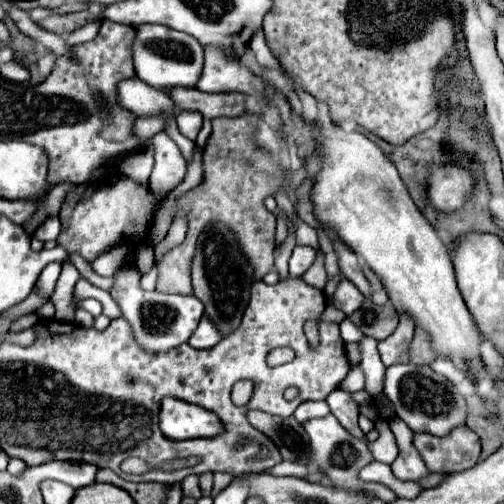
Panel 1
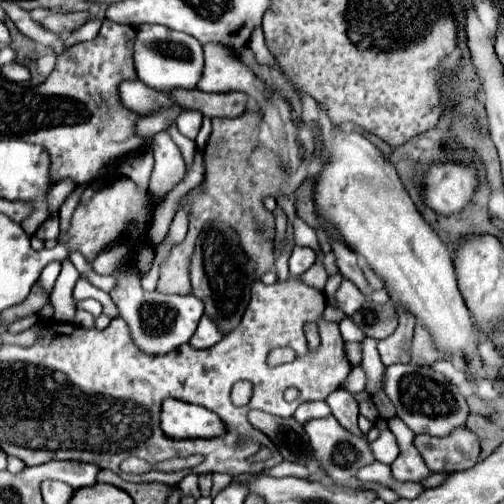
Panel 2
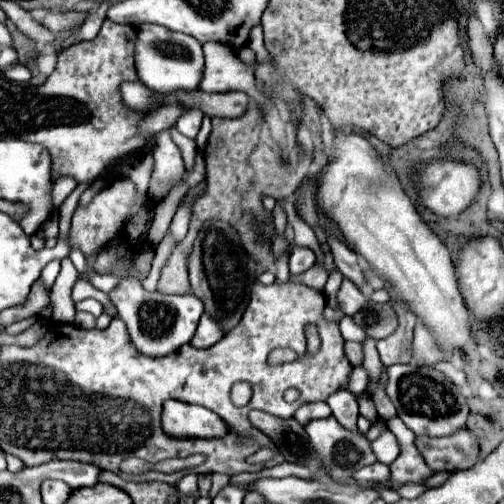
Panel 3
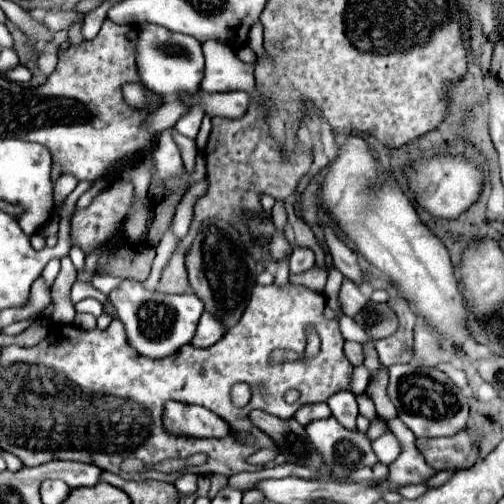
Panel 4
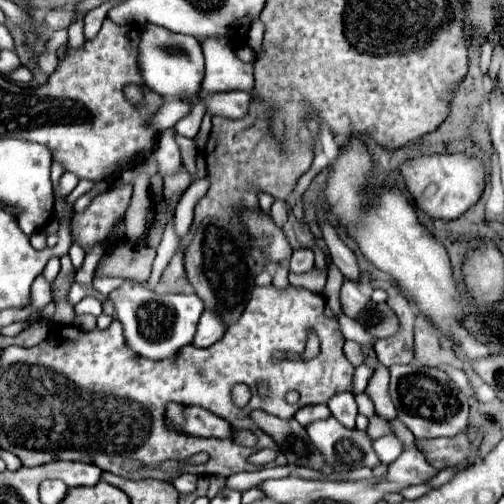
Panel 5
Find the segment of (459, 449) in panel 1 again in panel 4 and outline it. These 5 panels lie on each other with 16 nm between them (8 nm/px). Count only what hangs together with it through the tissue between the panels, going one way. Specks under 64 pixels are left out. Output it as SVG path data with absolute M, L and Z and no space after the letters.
M468 430L450 438L416 438L416 446L436 472L462 470L478 460L476 438Z

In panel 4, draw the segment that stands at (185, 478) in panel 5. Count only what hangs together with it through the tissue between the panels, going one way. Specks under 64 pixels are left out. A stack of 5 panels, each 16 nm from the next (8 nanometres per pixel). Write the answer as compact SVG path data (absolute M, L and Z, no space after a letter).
M184 474L180 480L174 482L174 486L180 494L196 494L196 480L198 480L196 474Z

